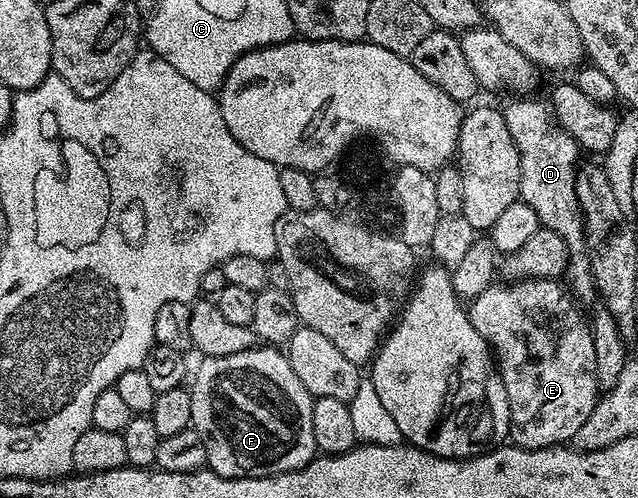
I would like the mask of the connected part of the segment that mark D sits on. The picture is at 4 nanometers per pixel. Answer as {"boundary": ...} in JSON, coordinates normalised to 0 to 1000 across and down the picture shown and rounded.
{"boundary":[[[809,195],[804,207],[788,209],[793,259],[806,275],[815,309],[813,406],[831,412],[843,428],[848,456],[875,468],[890,494],[890,540],[887,568],[904,602],[936,598],[934,566],[928,560],[928,534],[915,484],[915,432],[903,386],[903,345],[911,325],[911,295],[900,275],[873,251],[865,235],[864,213],[840,195]]]}

